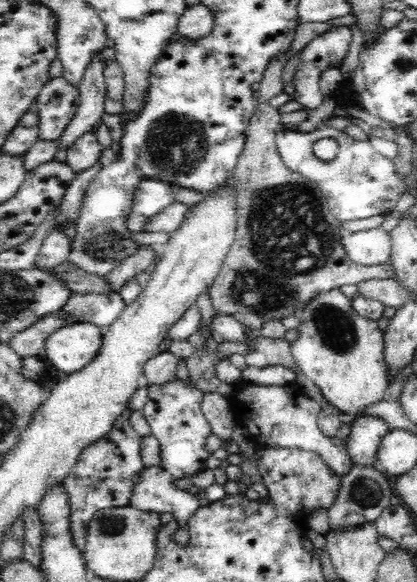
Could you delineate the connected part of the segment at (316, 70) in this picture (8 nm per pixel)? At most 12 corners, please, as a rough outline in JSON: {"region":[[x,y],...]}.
{"region":[[350,26],[332,27],[303,48],[291,99],[304,110],[323,102],[319,77],[341,68]]}

